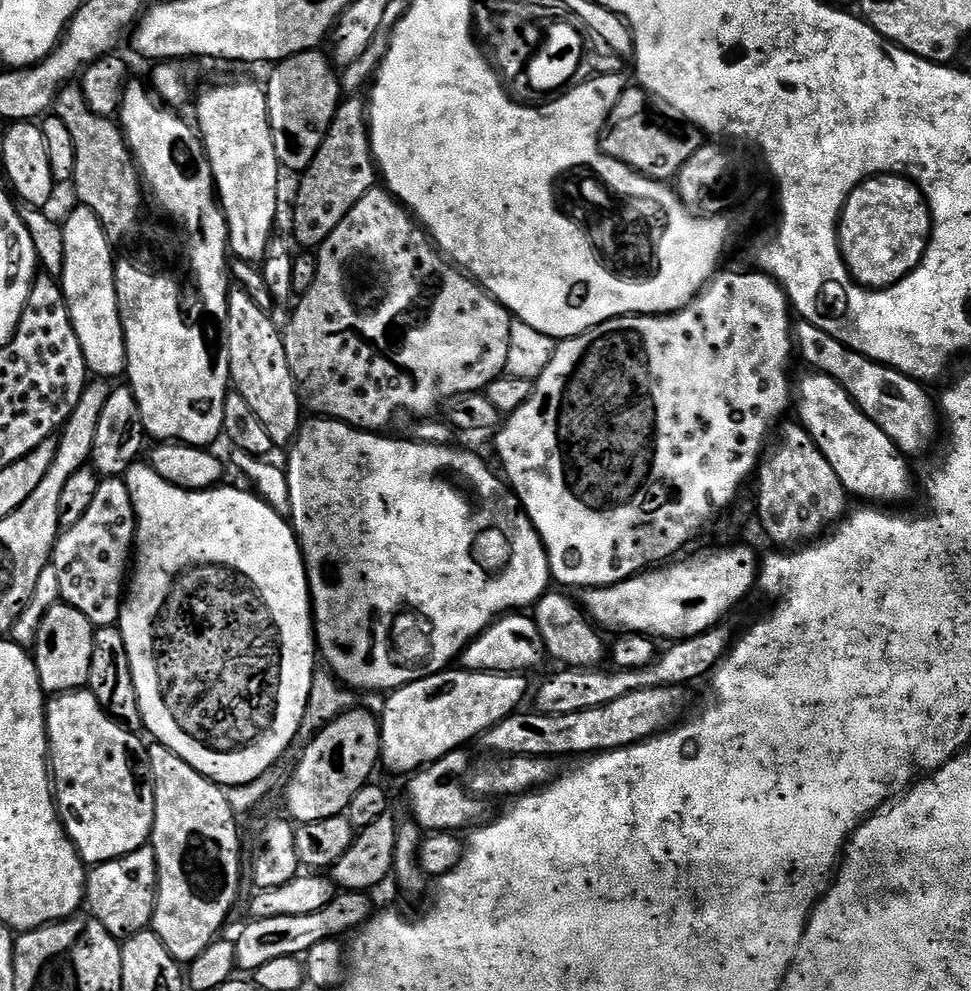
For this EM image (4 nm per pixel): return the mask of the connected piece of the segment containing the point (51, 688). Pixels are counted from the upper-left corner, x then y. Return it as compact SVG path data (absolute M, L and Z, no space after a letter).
M63 602L55 604L42 618L34 645L34 659L40 685L45 693L59 694L83 689L90 678L90 662L94 654L94 626L78 610Z

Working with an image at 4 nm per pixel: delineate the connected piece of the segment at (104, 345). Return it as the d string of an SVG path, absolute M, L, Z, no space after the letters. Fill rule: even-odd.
M76 206L62 227L65 238L64 273L58 279L88 371L96 378L123 377L128 366L128 351L116 293L117 261L112 260L114 244L108 240L104 225L97 216L83 206Z

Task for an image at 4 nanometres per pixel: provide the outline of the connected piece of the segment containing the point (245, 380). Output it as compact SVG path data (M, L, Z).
M239 290L228 293L228 307L226 309L228 321L224 324L224 332L228 335L228 374L231 387L258 414L258 422L266 430L269 441L274 445L291 445L300 431L302 423L302 405L300 391L296 389L294 374L290 370L290 362L286 358L286 346L281 329L269 313L258 306L250 298L250 294Z

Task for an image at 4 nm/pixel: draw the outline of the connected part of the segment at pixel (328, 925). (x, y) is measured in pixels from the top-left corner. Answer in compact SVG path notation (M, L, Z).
M345 892L333 896L332 901L314 914L298 914L282 918L249 919L248 925L235 937L236 966L241 973L254 974L274 958L303 957L312 947L324 941L347 937L364 927L374 915L373 897L367 892Z

